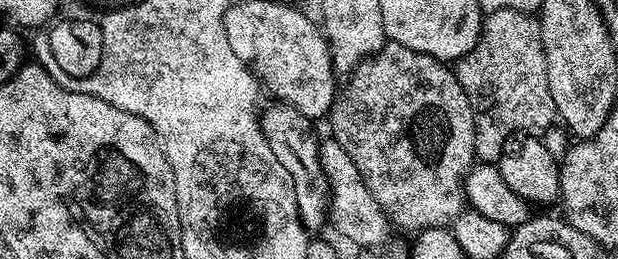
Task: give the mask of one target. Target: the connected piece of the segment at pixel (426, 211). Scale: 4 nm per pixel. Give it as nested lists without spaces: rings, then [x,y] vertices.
[[[388,41],[380,53],[367,58],[350,74],[347,86],[342,86],[329,112],[330,136],[357,163],[365,187],[377,199],[381,211],[392,226],[403,229],[445,229],[454,225],[464,212],[463,180],[471,166],[476,164],[475,112],[461,83],[455,78],[454,68]]]

